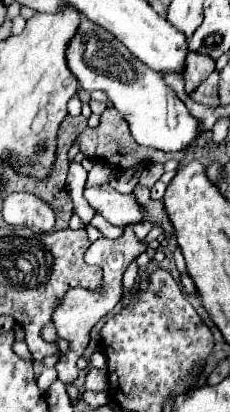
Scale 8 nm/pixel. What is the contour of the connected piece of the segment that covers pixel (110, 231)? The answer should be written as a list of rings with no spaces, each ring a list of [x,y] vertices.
[[[96,214],[91,220],[90,223],[92,226],[96,227],[104,237],[110,239],[117,239],[119,238],[124,231],[125,227],[117,227],[113,226],[109,222],[107,222],[101,215]]]

